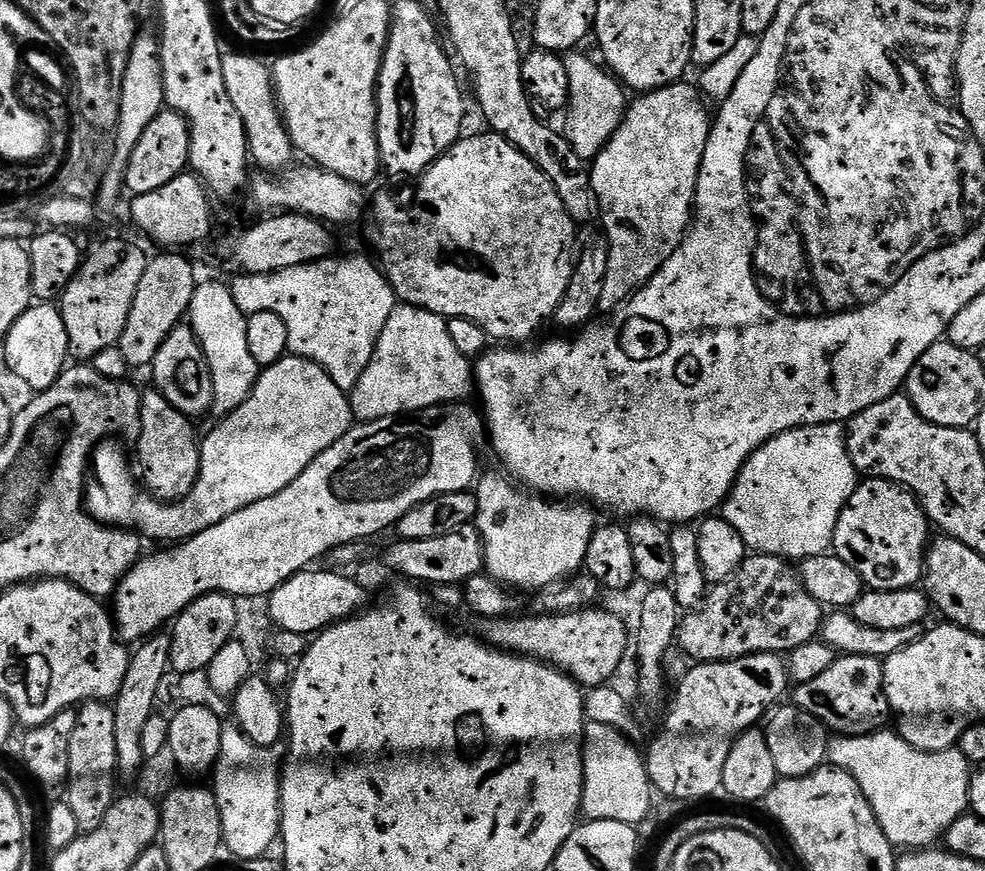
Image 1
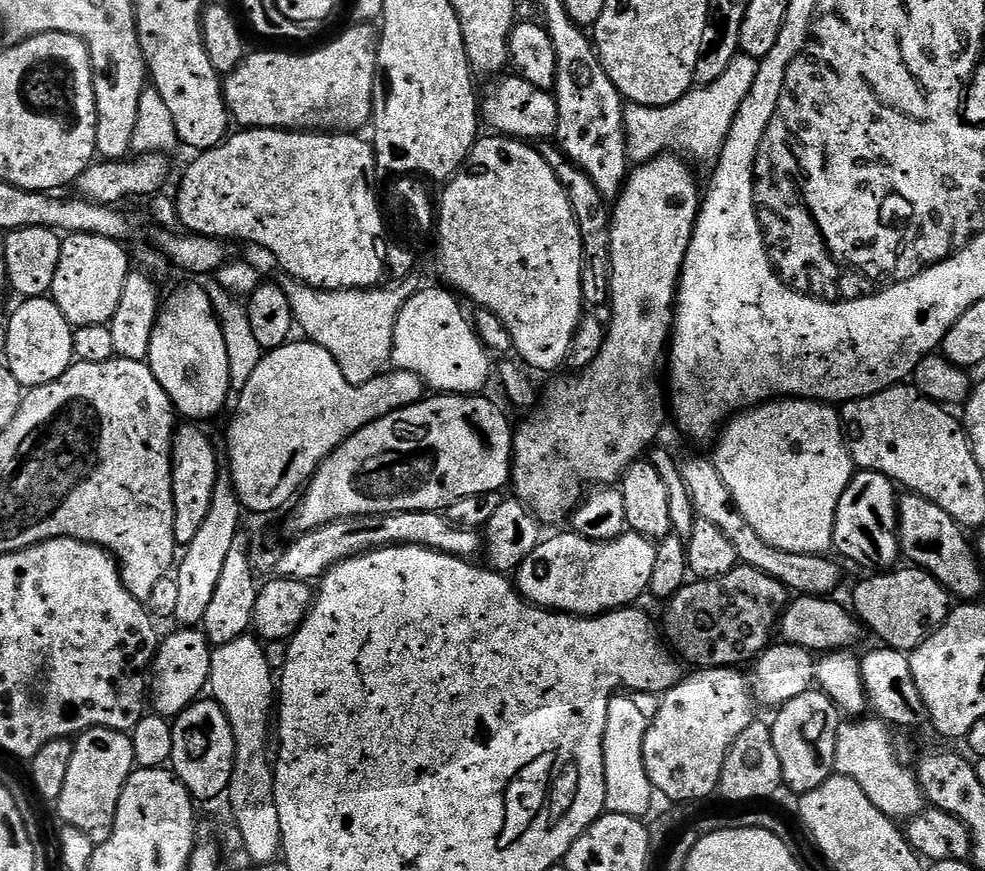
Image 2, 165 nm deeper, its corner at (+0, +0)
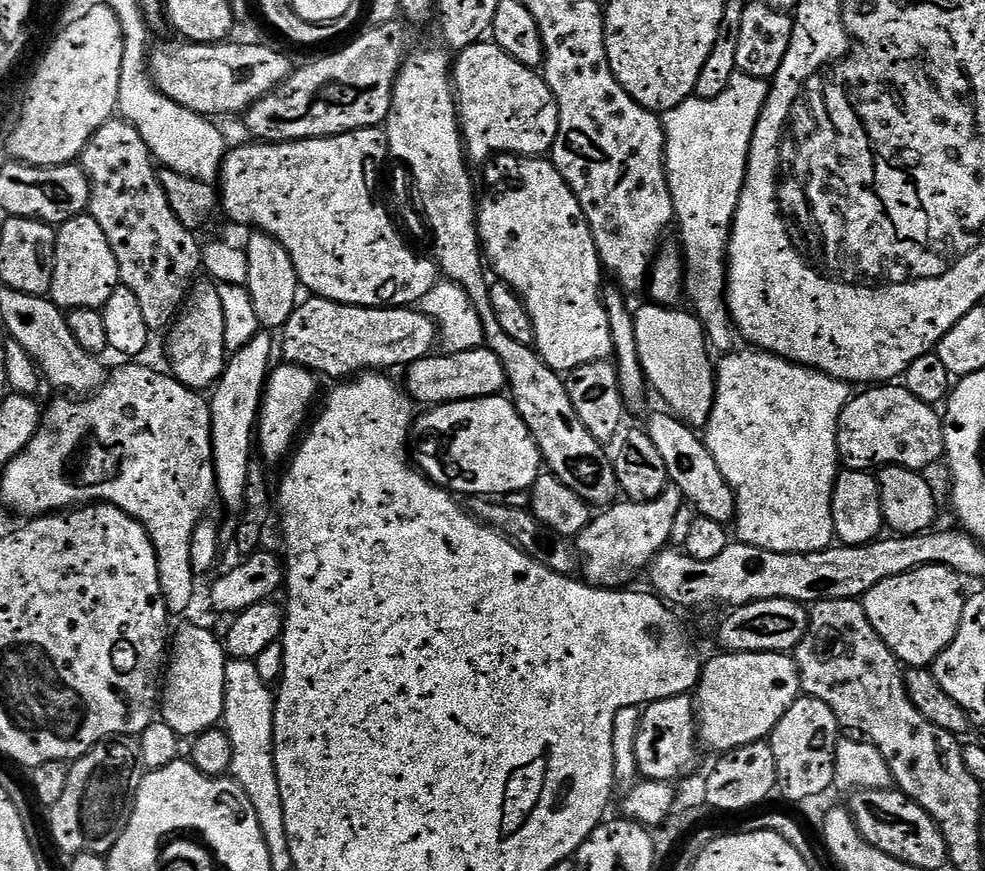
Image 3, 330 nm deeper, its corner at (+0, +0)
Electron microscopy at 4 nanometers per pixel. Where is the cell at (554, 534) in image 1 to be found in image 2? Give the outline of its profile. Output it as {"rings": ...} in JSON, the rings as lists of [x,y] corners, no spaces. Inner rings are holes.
{"rings":[[[665,154],[631,169],[611,209],[612,321],[607,321],[602,350],[598,350],[598,358],[579,374],[568,374],[572,376],[554,381],[545,392],[543,389],[538,400],[540,413],[515,429],[510,488],[516,491],[513,492],[515,499],[524,501],[532,509],[541,525],[567,521],[582,500],[584,484],[615,485],[627,468],[657,443],[656,435],[664,424],[664,412],[666,416],[666,400],[660,397],[656,367],[665,363],[670,347],[680,267],[684,265],[702,199],[701,189],[696,189],[696,180],[683,162],[679,155]]]}

